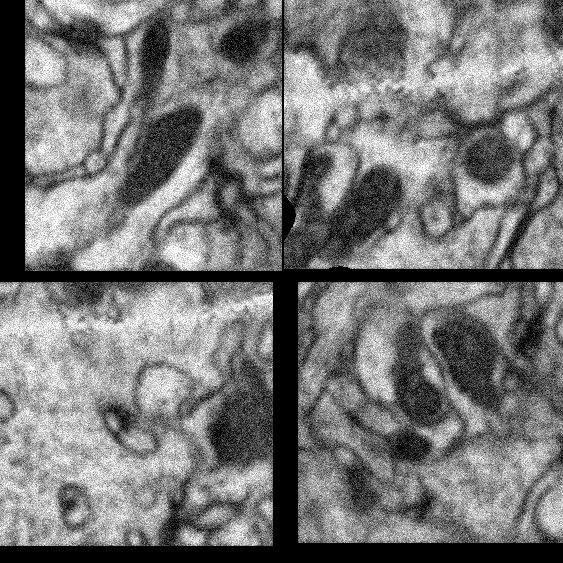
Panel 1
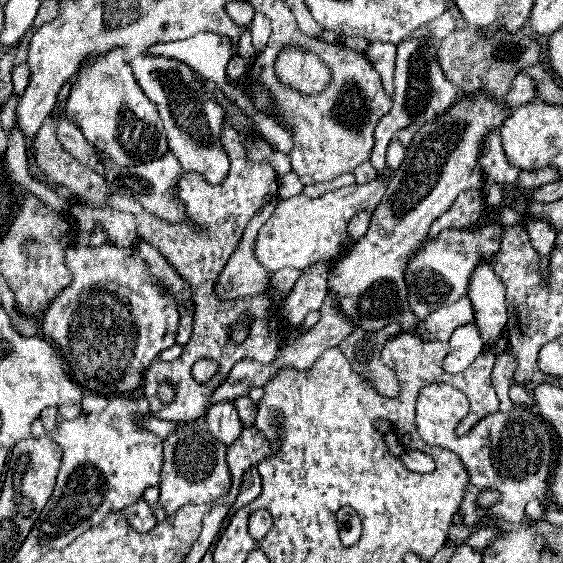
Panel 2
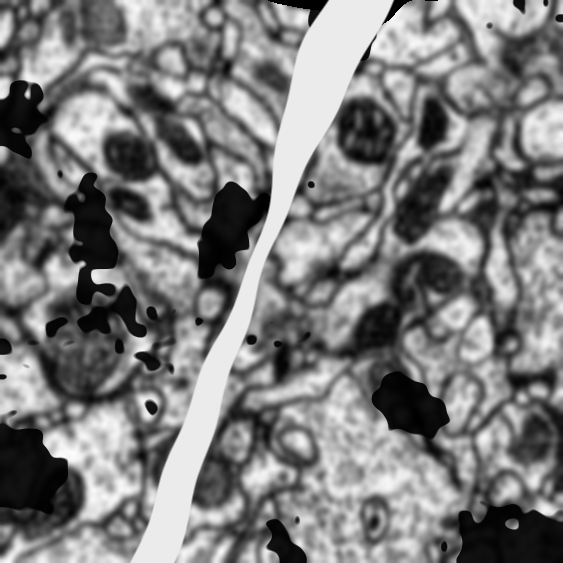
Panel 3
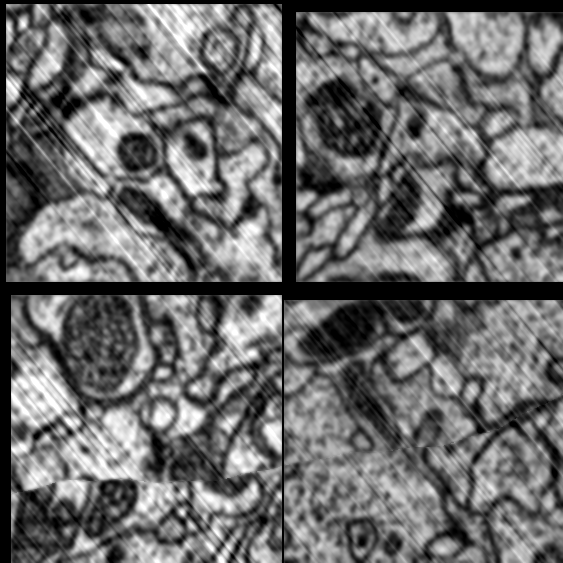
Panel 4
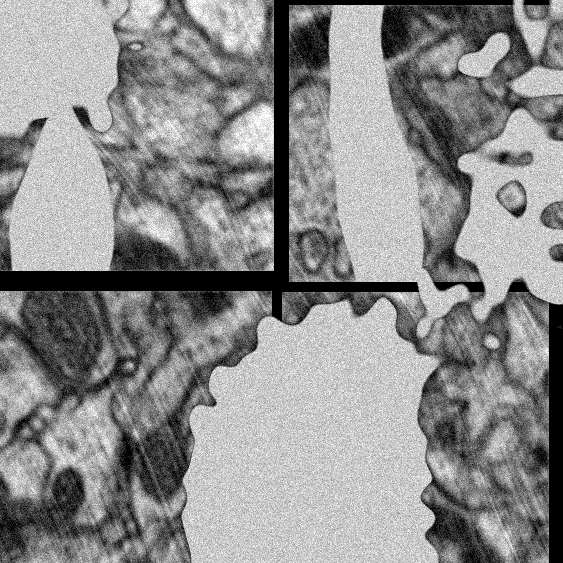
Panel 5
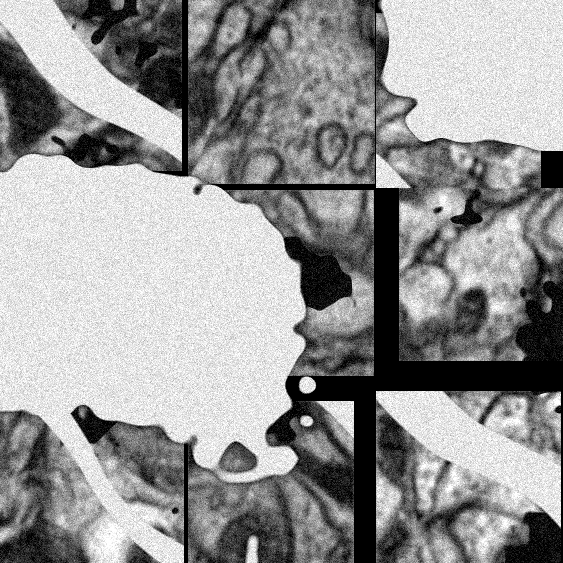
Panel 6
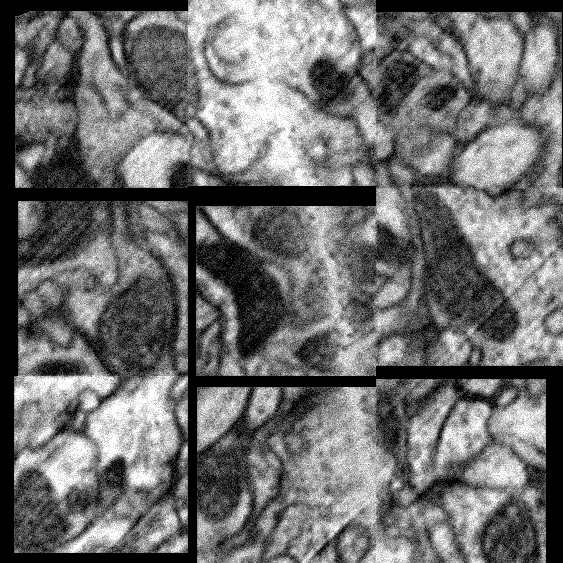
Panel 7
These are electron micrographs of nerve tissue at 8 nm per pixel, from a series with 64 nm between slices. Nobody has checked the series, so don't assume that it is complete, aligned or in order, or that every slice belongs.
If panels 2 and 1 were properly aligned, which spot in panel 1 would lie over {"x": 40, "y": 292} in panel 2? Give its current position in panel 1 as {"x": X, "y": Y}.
{"x": 310, "y": 0}

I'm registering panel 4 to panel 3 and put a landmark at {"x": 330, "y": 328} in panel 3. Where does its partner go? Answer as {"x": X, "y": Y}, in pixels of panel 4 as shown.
{"x": 306, "y": 327}

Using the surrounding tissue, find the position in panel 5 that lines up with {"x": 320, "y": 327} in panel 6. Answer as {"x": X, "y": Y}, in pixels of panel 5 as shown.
{"x": 231, "y": 160}

